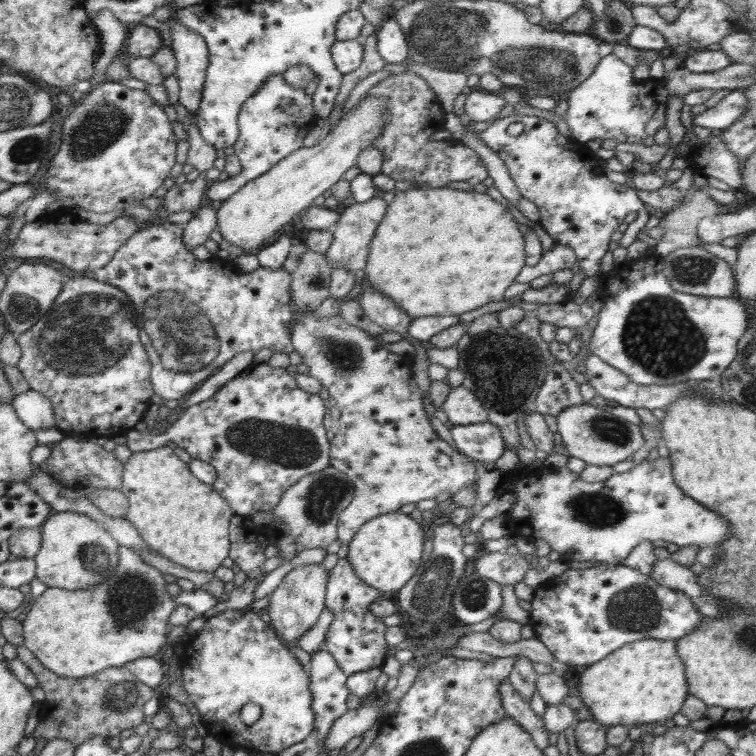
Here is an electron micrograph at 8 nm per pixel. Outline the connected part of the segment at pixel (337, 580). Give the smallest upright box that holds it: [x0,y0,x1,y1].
[324,557,390,677]

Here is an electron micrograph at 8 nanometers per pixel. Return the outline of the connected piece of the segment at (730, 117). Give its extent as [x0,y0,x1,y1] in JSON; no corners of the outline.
[693,89,749,130]

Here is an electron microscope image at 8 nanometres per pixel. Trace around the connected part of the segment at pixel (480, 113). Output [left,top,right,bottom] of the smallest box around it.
[465,87,506,122]

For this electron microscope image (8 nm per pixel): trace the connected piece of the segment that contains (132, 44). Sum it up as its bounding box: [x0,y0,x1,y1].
[124,23,162,57]

